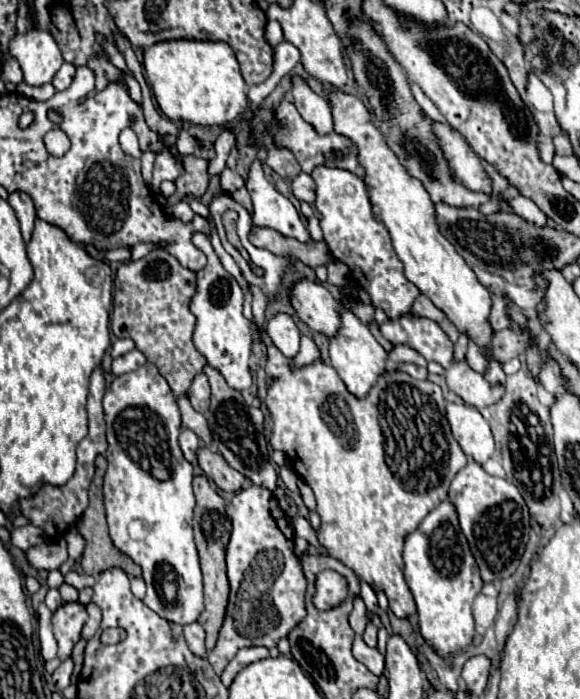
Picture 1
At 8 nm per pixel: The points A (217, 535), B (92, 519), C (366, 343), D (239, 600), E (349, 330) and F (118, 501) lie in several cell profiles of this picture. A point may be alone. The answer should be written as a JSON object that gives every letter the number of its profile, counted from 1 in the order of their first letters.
{"A":1,"B":2,"C":3,"D":4,"E":3,"F":5}

